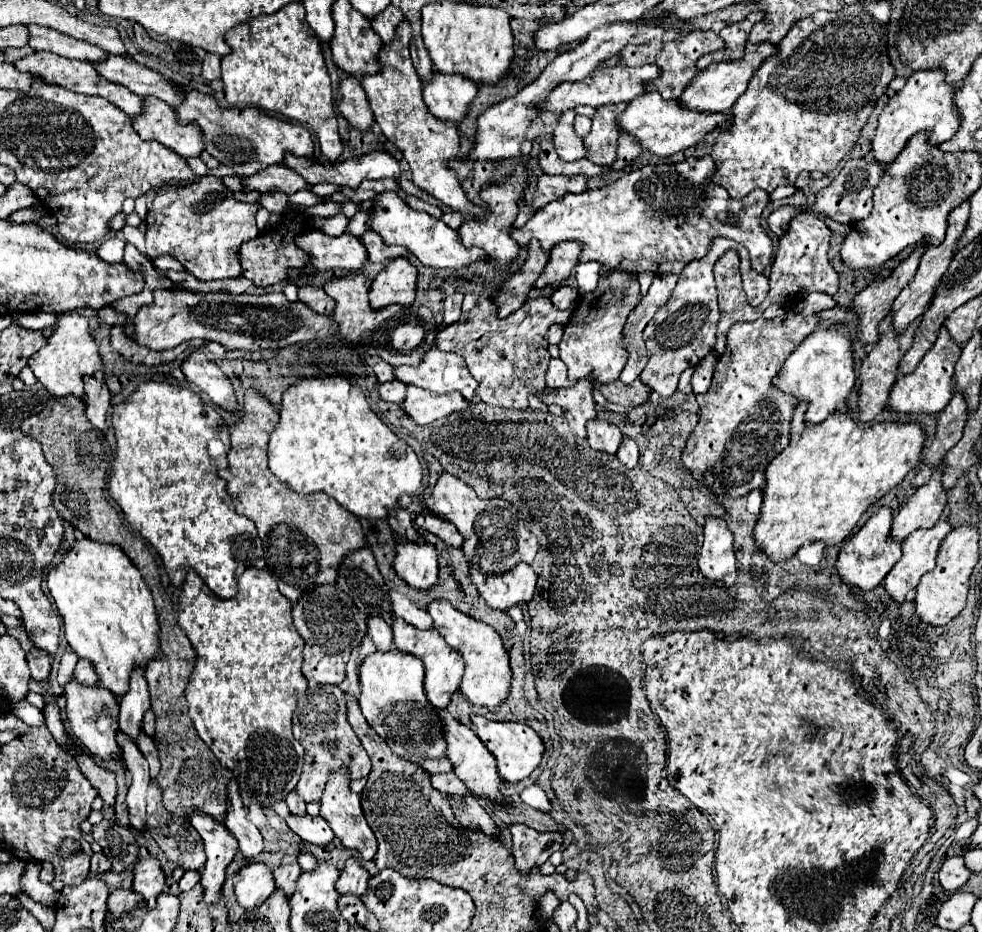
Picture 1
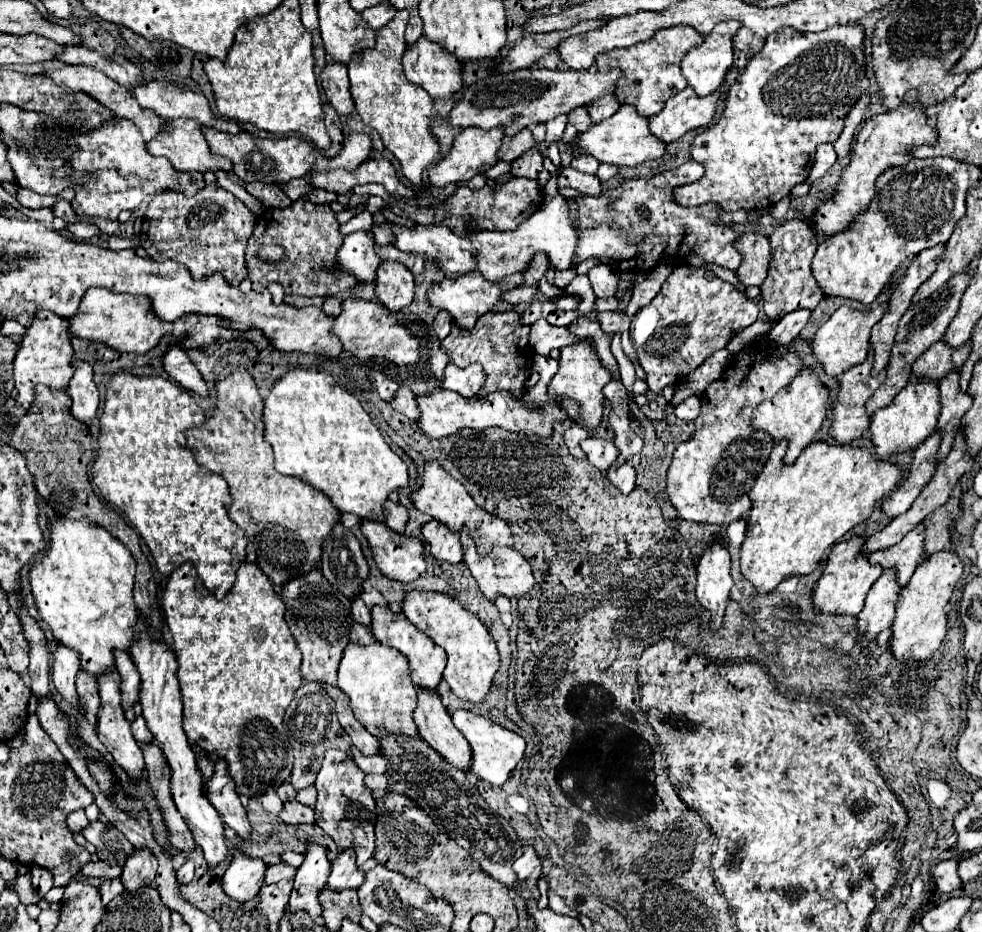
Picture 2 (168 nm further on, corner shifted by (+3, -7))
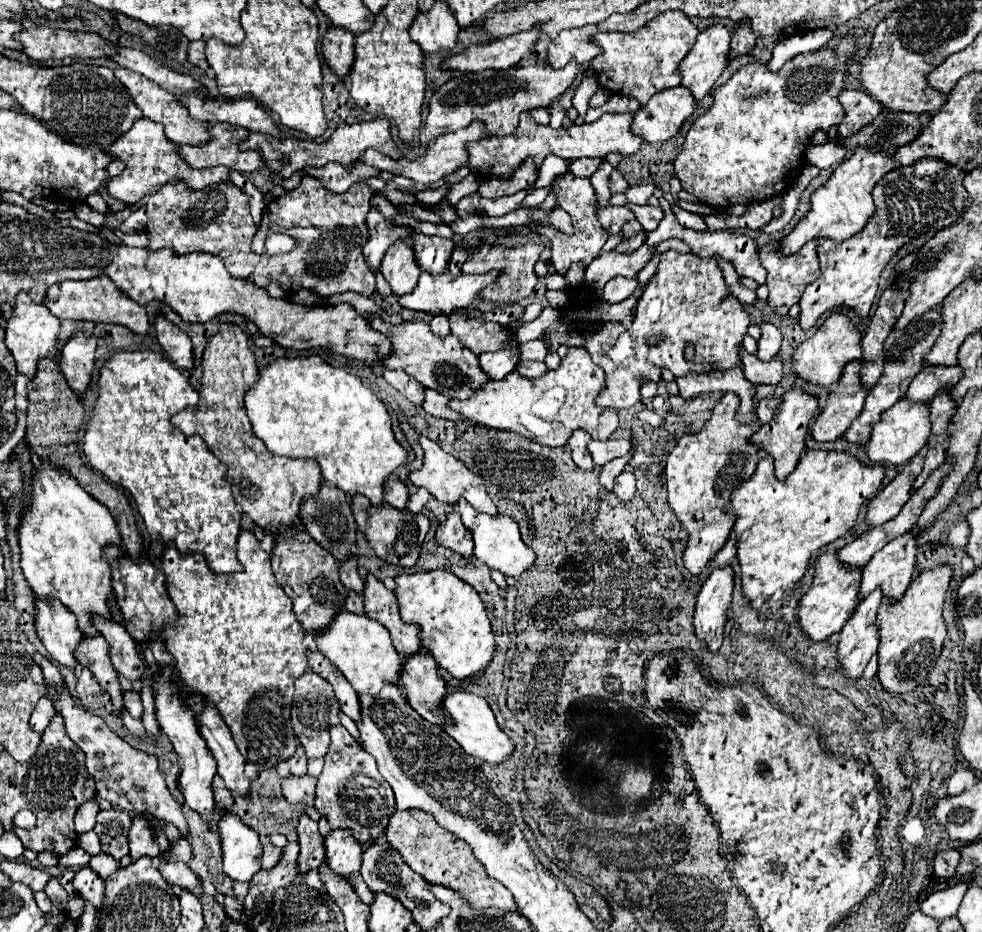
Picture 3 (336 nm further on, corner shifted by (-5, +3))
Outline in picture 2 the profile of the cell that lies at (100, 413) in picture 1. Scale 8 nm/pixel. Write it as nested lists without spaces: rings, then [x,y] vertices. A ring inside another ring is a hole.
[[[72,360],[72,366],[74,366],[74,376],[70,378],[66,390],[72,398],[72,414],[80,422],[88,424],[98,412],[100,394],[92,380],[92,366],[84,360]]]

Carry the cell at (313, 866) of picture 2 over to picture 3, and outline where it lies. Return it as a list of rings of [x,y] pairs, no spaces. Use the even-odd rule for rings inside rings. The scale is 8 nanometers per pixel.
[[[306,814],[300,816],[298,836],[300,836],[300,856],[298,856],[300,874],[308,874],[310,870],[318,870],[326,858],[324,836],[318,832],[318,824]]]

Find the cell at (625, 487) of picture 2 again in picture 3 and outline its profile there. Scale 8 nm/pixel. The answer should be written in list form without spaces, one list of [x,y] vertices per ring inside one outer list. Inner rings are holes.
[[[634,470],[620,472],[620,476],[616,476],[616,480],[614,480],[614,490],[612,492],[620,500],[628,502],[636,494],[636,476],[634,476]]]

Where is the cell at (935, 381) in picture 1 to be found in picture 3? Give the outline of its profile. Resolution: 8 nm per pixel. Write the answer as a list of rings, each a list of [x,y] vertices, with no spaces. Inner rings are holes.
[[[902,398],[892,408],[884,410],[880,416],[880,422],[874,426],[872,436],[866,444],[868,458],[872,462],[878,462],[878,464],[884,462],[884,464],[896,464],[896,466],[902,466],[904,462],[908,462],[928,442],[928,436],[932,432],[928,412],[930,412],[930,402],[918,402],[916,404],[908,398]]]

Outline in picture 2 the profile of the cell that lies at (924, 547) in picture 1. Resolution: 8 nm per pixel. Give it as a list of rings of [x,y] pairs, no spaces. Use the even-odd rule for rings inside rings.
[[[884,570],[884,574],[872,584],[864,610],[856,616],[856,632],[862,640],[876,640],[878,634],[890,628],[894,618],[894,604],[900,594],[900,586],[892,570]]]

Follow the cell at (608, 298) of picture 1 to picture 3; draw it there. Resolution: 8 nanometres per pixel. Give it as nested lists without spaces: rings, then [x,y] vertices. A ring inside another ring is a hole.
[[[568,348],[556,370],[548,370],[540,378],[524,378],[510,372],[500,382],[478,388],[466,400],[450,400],[448,406],[474,424],[518,432],[538,444],[564,446],[576,428],[586,430],[594,440],[606,440],[618,428],[618,416],[612,408],[600,408],[596,398],[606,388],[604,370],[592,362],[586,348]]]

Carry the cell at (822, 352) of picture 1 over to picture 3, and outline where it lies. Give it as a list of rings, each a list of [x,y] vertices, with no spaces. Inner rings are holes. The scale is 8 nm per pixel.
[[[792,386],[788,392],[784,392],[784,396],[780,396],[780,406],[774,412],[774,418],[768,424],[762,424],[760,430],[752,436],[752,442],[762,446],[772,458],[774,458],[774,466],[776,466],[776,476],[778,478],[786,478],[798,464],[802,452],[804,452],[804,440],[810,428],[810,422],[816,418],[818,414],[818,398],[812,394],[806,394],[802,390],[798,390],[796,386]]]

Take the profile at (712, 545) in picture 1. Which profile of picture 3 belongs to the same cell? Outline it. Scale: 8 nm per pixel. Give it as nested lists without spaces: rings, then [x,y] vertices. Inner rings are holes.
[[[714,568],[708,580],[702,584],[696,614],[694,614],[694,628],[696,636],[702,638],[712,652],[722,646],[724,638],[724,622],[728,618],[728,608],[734,590],[734,568]]]

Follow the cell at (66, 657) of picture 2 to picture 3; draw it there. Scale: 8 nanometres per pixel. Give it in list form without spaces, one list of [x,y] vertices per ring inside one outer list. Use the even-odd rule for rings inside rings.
[[[36,600],[36,630],[46,646],[52,660],[58,664],[74,670],[78,666],[74,650],[82,642],[82,632],[78,630],[76,616],[68,612],[58,600],[52,600],[50,604]]]

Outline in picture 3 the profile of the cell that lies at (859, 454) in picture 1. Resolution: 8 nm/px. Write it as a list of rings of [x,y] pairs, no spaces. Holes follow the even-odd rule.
[[[806,450],[796,470],[786,480],[778,480],[774,476],[772,456],[770,454],[764,456],[758,462],[754,476],[748,482],[744,482],[742,488],[732,492],[732,502],[728,506],[728,512],[738,516],[734,524],[734,532],[738,536],[736,556],[742,568],[744,596],[748,600],[754,600],[758,596],[772,596],[776,590],[792,588],[808,570],[810,556],[818,548],[842,538],[848,530],[854,528],[864,502],[868,502],[878,494],[884,474],[886,468],[882,464],[864,464],[848,452]]]

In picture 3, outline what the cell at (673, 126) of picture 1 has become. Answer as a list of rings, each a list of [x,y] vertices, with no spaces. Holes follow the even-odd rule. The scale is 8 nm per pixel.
[[[524,112],[524,116],[520,116],[520,124],[518,124],[514,134],[502,136],[502,138],[500,136],[490,136],[488,140],[482,140],[480,144],[468,144],[468,154],[470,154],[468,166],[474,168],[482,176],[502,176],[502,178],[506,178],[528,156],[534,158],[536,166],[542,164],[546,154],[556,154],[556,156],[562,156],[564,160],[576,160],[576,158],[582,158],[582,156],[604,158],[610,152],[632,156],[644,144],[644,140],[640,136],[632,134],[632,120],[634,120],[632,112],[602,114],[596,122],[554,130],[550,126],[536,124],[536,120],[528,112]]]

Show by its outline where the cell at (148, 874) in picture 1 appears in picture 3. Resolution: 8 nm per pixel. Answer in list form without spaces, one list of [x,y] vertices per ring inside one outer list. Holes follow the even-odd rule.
[[[142,816],[132,818],[132,828],[130,828],[128,840],[130,840],[132,862],[136,862],[142,856],[150,856],[150,858],[160,856],[160,846],[156,842],[156,834],[154,834],[152,826]]]

